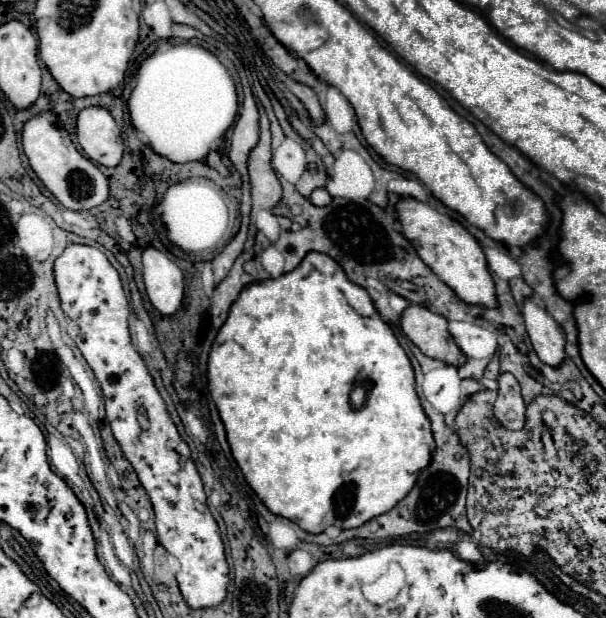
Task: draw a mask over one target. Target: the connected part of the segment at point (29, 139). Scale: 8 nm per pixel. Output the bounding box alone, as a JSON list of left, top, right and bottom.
[21,113,109,211]

